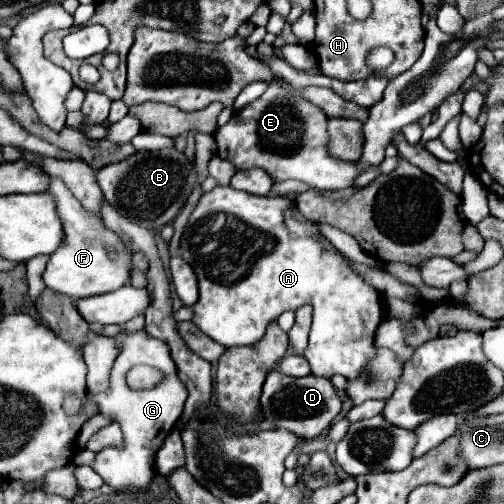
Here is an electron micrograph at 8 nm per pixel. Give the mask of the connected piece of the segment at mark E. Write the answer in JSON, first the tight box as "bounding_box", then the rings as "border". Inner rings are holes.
{"bounding_box":[214,79,362,189],"border":[[[276,79],[262,97],[234,111],[232,119],[216,131],[214,139],[218,145],[218,155],[228,159],[240,171],[260,167],[276,181],[296,179],[312,189],[348,189],[362,171],[358,163],[334,159],[328,153],[326,121],[328,117],[320,107],[302,97],[294,97],[280,85],[280,79]]]}

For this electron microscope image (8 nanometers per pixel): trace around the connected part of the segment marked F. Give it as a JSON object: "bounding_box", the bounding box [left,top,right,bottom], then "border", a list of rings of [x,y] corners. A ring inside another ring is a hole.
{"bounding_box":[44,177,132,299],"border":[[[52,177],[52,187],[48,191],[52,195],[56,195],[56,199],[58,199],[58,215],[64,225],[66,243],[50,255],[48,267],[44,271],[46,287],[50,287],[58,293],[64,293],[68,297],[82,299],[82,297],[110,293],[110,291],[116,291],[116,289],[128,285],[130,273],[132,273],[132,251],[122,243],[122,239],[112,229],[108,229],[100,221],[98,215],[92,215],[90,211],[86,211],[72,197],[68,187],[64,187],[64,183],[60,183],[60,179]],[[108,247],[112,247],[118,253],[118,259],[110,259]]]}

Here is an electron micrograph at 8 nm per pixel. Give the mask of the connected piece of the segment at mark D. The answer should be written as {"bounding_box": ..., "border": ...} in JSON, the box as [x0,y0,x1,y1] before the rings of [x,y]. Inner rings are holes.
{"bounding_box":[262,369,342,439],"border":[[[272,369],[266,377],[262,391],[262,417],[272,419],[280,429],[288,429],[302,439],[314,439],[324,433],[326,427],[338,417],[342,409],[342,401],[336,395],[334,385],[326,377],[306,375],[306,377],[290,377],[276,369]]]}

